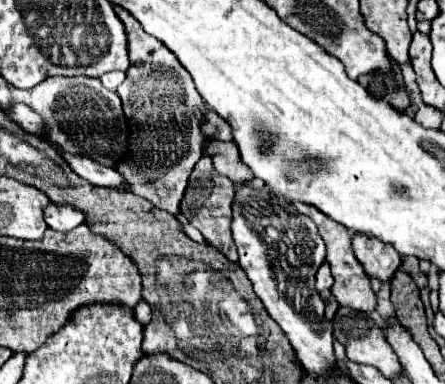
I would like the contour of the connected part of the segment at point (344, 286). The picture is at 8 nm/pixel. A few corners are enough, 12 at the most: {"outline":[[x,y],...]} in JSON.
{"outline":[[306,203],[330,263],[340,305],[374,311],[376,295],[354,257],[348,229]]}

